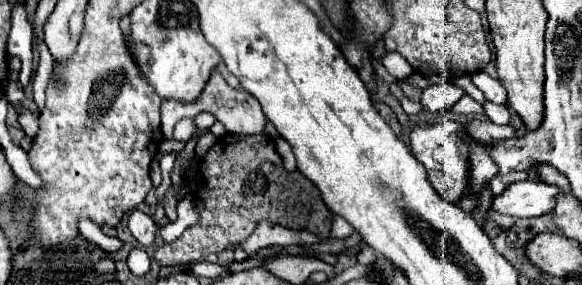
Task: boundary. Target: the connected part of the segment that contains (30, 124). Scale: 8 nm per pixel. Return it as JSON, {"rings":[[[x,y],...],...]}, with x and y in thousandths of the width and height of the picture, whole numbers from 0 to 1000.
{"rings":[[[29,379],[29,400],[33,400],[33,435],[36,435],[36,449],[43,456],[43,470],[50,477],[50,484],[60,484],[60,470],[67,463],[67,407],[64,400],[57,400],[53,386],[46,386],[46,379]]]}

